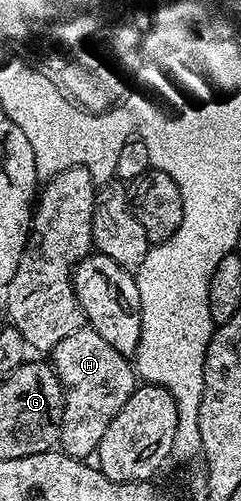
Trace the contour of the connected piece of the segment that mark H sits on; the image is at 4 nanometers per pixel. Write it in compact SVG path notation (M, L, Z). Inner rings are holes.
M90 325L80 327L77 333L65 337L65 341L57 344L49 352L49 362L65 388L65 406L58 446L64 455L86 460L96 454L101 437L105 437L105 429L109 429L109 421L113 421L113 417L121 413L121 405L125 405L125 401L129 401L129 397L134 393L137 372L132 360L126 355L117 353L117 349L113 349L113 345L109 345L109 341L105 341L105 337L101 337L101 333L94 331Z

